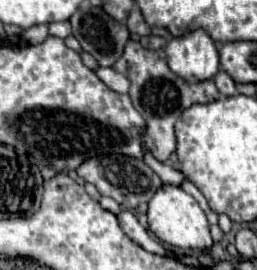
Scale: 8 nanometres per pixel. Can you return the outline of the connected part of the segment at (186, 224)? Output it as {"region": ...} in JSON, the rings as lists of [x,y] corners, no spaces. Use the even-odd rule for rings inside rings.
{"region":[[[163,185],[153,195],[153,199],[149,201],[147,217],[149,217],[149,229],[155,233],[155,237],[173,249],[207,251],[213,247],[213,239],[211,239],[205,211],[199,207],[199,203],[189,193],[185,193],[177,185]]]}

